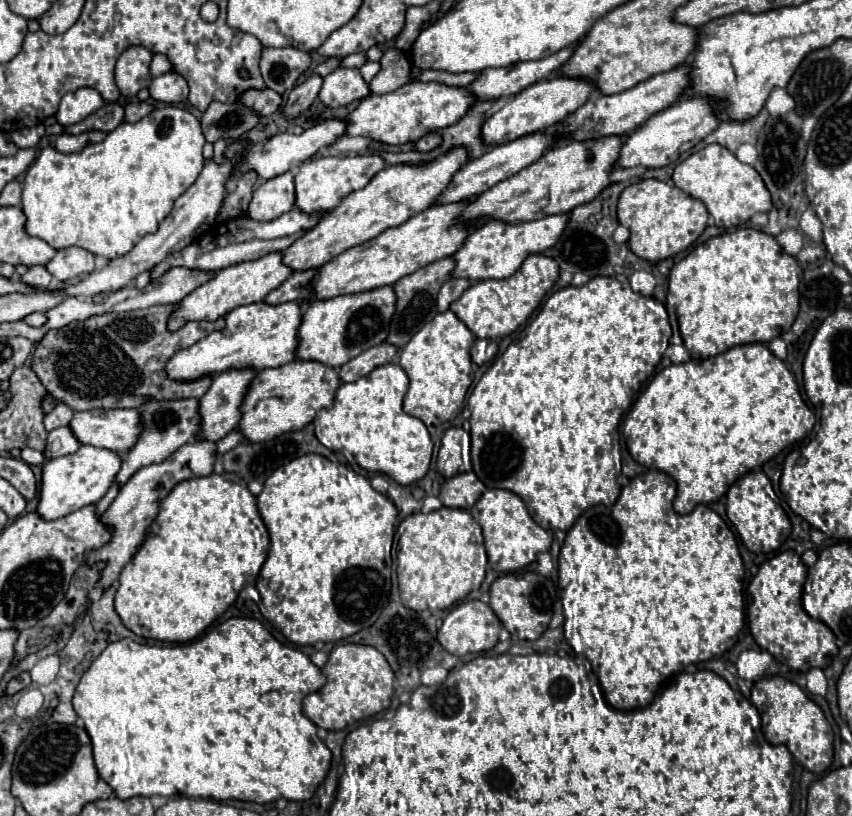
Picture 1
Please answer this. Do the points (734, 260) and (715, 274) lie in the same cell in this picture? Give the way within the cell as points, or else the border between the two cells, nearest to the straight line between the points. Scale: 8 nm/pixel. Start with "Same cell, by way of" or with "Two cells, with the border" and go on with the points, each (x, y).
Same cell, by way of (729, 264)

